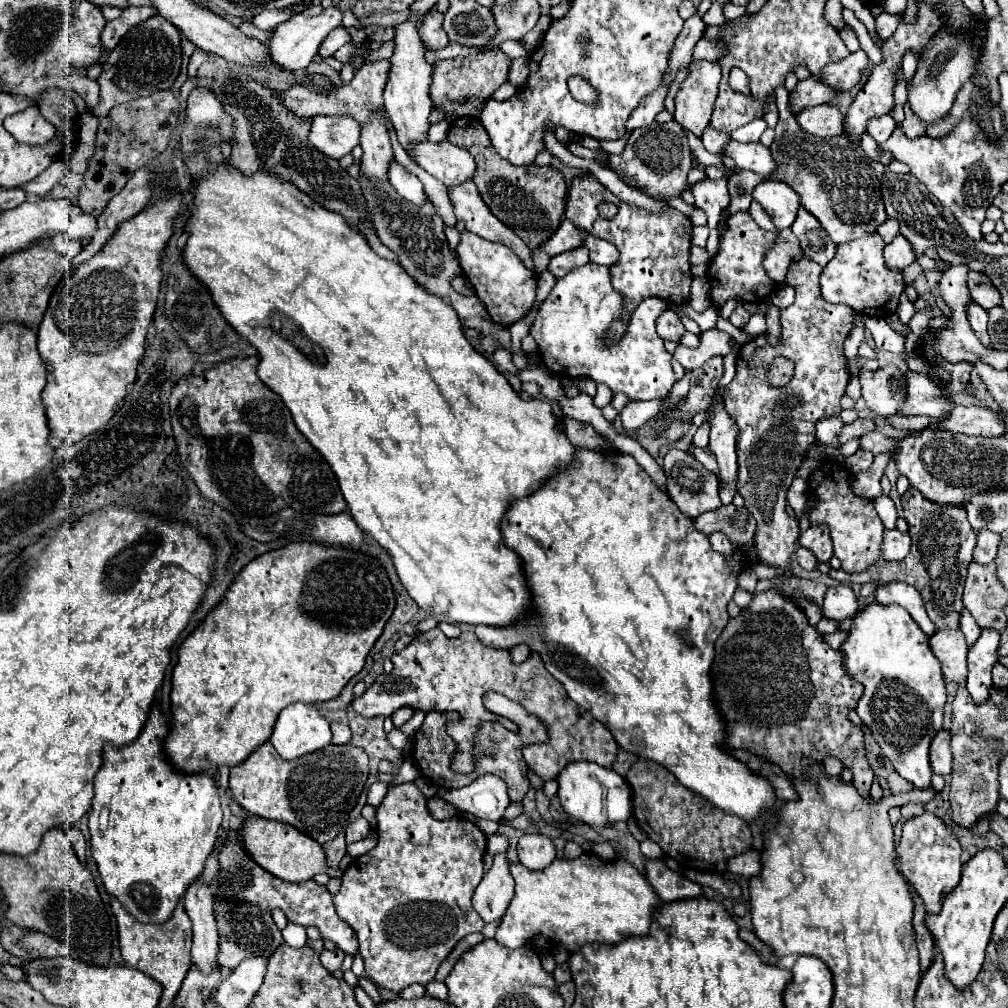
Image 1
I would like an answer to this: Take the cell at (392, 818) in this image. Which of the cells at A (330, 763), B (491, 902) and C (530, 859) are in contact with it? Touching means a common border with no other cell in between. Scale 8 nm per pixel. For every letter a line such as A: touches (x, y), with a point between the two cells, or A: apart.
A: apart
B: touches (472, 904)
C: apart

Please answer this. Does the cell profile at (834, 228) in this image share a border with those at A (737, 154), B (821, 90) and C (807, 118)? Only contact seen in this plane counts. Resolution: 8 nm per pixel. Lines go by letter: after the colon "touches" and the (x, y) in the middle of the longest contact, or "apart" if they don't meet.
A: touches (775, 160)
B: touches (790, 106)
C: touches (815, 135)

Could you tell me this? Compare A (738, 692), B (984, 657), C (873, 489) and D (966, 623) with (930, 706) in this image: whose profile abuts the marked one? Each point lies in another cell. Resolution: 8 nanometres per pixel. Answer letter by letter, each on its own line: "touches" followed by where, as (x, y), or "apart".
A: touches (852, 677)
B: apart
C: apart
D: apart

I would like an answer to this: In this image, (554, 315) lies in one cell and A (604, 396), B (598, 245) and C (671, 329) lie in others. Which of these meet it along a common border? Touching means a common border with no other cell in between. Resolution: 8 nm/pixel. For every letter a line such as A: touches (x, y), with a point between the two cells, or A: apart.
A: touches (606, 385)
B: touches (599, 263)
C: touches (656, 326)

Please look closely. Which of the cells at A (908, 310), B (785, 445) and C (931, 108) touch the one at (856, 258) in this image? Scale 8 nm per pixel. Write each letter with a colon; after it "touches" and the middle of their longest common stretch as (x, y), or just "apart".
A: touches (898, 300)
B: touches (827, 299)
C: apart

